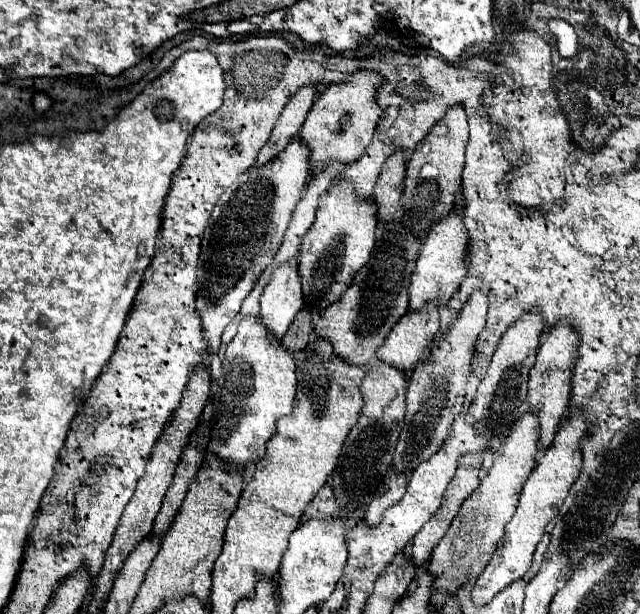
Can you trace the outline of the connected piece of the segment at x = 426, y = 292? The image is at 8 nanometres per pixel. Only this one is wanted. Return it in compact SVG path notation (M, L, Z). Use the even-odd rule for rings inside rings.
M452 211L448 217L444 217L428 235L426 243L420 249L416 269L410 277L410 287L408 287L408 311L420 311L426 305L442 307L446 305L452 295L458 291L464 275L466 275L466 229L462 223L462 213Z

